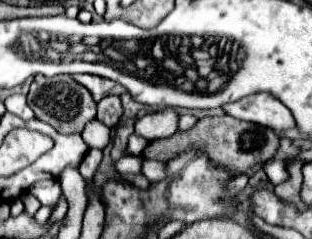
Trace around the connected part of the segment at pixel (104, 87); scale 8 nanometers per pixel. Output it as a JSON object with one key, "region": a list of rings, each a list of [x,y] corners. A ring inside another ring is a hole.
{"region":[[[75,75],[73,79],[81,85],[85,85],[95,101],[101,101],[105,95],[123,95],[127,91],[127,89],[123,89],[123,85],[113,83],[109,79],[95,77],[95,75]]]}

